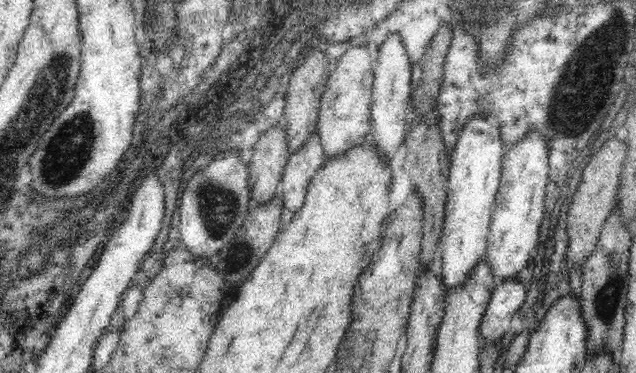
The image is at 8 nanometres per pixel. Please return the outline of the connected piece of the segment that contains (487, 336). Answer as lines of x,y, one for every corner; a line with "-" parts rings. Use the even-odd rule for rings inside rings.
501,280
495,286
479,326
482,346
487,342
500,340
510,332
511,320
519,312
527,291
525,283
521,284
513,280

